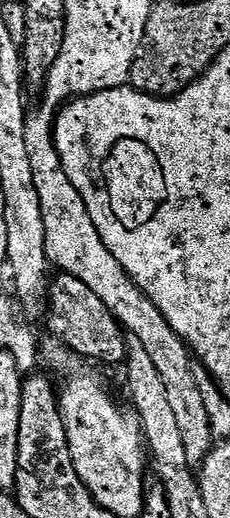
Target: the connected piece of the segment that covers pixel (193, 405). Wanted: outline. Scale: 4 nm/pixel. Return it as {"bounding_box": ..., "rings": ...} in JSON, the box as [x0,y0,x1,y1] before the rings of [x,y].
{"bounding_box":[25,116,213,467],"rings":[[[32,116],[27,122],[25,139],[31,156],[33,183],[41,201],[41,215],[45,219],[45,251],[48,262],[54,268],[56,265],[60,274],[81,279],[81,283],[85,283],[85,287],[89,287],[89,291],[93,291],[93,295],[97,295],[97,299],[101,299],[101,303],[109,307],[123,329],[141,339],[142,346],[149,351],[150,358],[165,383],[170,408],[174,412],[178,430],[181,431],[182,442],[185,443],[188,463],[192,467],[202,466],[203,460],[213,448],[213,415],[207,411],[203,389],[195,378],[196,366],[193,364],[191,350],[179,338],[177,331],[169,327],[165,315],[161,315],[161,311],[157,311],[152,301],[133,283],[121,263],[113,259],[109,247],[105,247],[77,187],[73,187],[69,175],[65,175],[55,146],[52,122],[43,117]]]}

